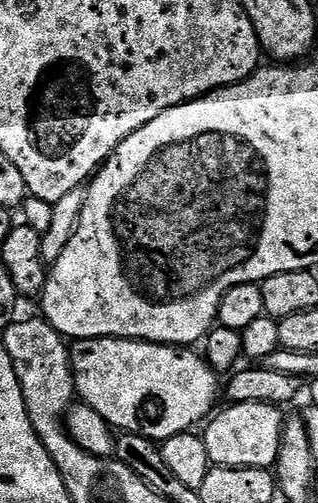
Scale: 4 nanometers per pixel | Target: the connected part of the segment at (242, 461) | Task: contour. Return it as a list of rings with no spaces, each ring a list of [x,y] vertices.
[[[242,402],[222,408],[202,428],[206,454],[212,465],[217,468],[271,469],[280,457],[285,413],[280,413],[283,411],[277,405],[266,402]]]

